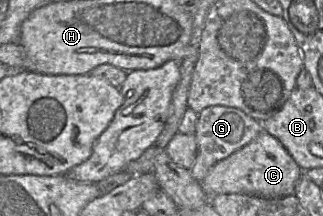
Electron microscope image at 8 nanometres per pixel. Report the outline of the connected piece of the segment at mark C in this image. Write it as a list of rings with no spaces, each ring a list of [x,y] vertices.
[[[264,130],[249,144],[216,163],[200,183],[209,196],[247,194],[264,198],[294,195],[295,185],[304,171],[284,146]]]

